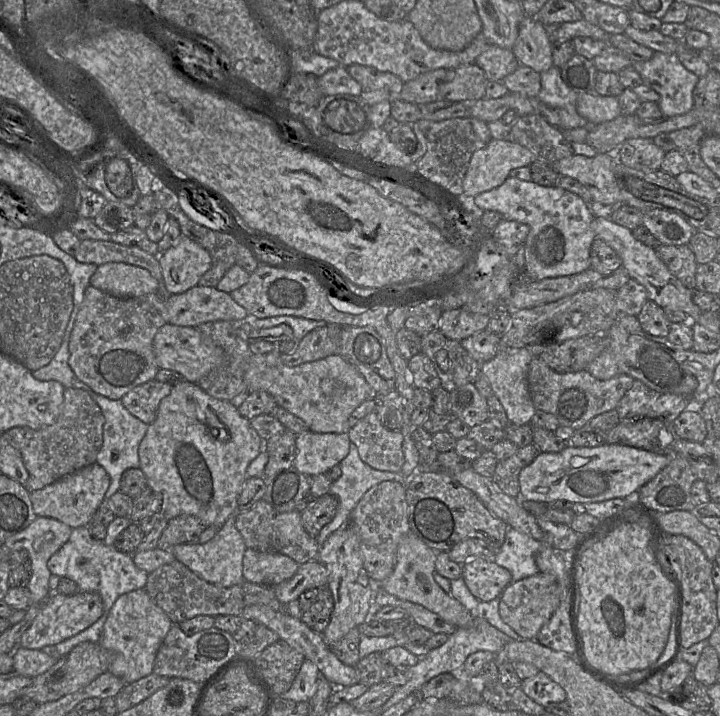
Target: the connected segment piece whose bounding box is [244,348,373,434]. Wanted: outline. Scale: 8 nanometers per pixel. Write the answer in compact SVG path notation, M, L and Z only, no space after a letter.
M275 348L267 354L252 354L244 378L246 393L267 392L278 406L302 419L314 433L348 433L351 428L348 419L352 412L373 396L362 374L339 354L288 367L282 363L281 353Z

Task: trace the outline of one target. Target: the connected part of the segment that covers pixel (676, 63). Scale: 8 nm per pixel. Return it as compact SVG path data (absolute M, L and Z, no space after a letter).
M655 52L652 58L632 64L646 84L659 94L658 105L663 117L672 117L689 112L694 107L693 91L699 77L687 70L676 53Z

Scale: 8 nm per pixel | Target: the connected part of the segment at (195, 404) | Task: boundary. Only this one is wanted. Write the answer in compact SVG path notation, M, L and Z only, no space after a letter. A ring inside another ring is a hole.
M182 379L176 384L173 384L170 394L161 400L155 420L150 425L148 425L147 432L141 440L138 449L138 456L140 462L139 468L142 470L146 477L147 488L159 492L164 496L164 504L161 510L162 517L169 521L180 515L190 515L198 518L206 527L213 526L219 529L227 521L228 518L236 514L237 499L247 479L247 467L259 455L263 448L264 441L251 427L250 420L240 415L238 411L237 402L228 402L213 398L212 396L204 392L198 384L191 383ZM208 412L214 413L216 417L219 419L219 422L222 423L227 429L229 439L226 442L222 442L218 440L215 436L213 436L210 429L205 424L206 415Z

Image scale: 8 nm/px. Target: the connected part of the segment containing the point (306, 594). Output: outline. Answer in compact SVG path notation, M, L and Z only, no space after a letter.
M327 586L304 591L295 604L295 615L317 633L328 626L334 608L334 599Z

